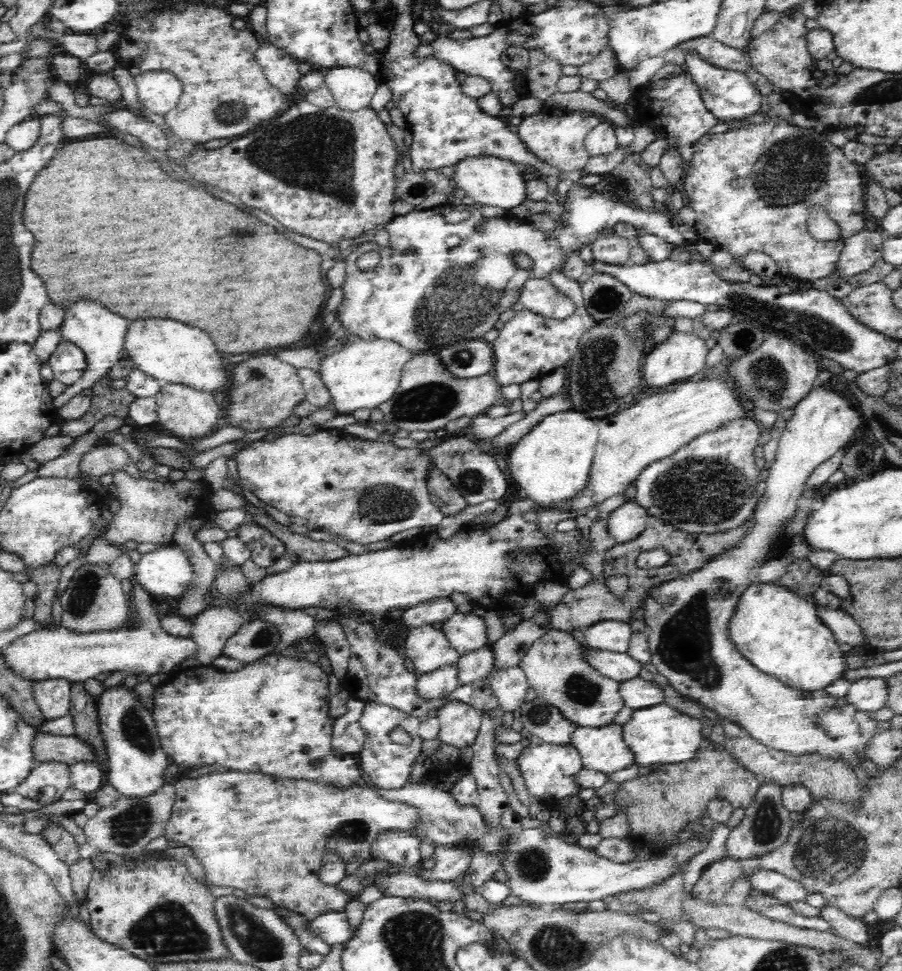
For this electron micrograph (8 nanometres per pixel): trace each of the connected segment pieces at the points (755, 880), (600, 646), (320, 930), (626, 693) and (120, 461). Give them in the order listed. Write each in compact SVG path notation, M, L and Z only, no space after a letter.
M754 868L754 872L748 877L751 888L765 892L770 896L777 896L785 902L804 901L808 893L801 882L784 876L775 870Z
M600 621L583 630L584 640L590 649L612 653L627 653L632 626L620 621Z
M332 911L324 913L318 918L313 918L309 924L312 931L331 947L334 946L336 942L345 942L348 938L351 938L350 923L345 911Z
M634 677L620 683L620 694L631 709L646 709L664 703L664 690L655 682Z
M118 445L94 446L89 452L82 454L78 468L86 476L102 476L110 474L116 468L124 469L129 455Z

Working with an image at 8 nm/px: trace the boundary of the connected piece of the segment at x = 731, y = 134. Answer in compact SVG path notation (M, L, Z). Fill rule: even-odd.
M778 116L766 120L761 124L750 123L748 126L742 126L740 128L733 128L723 133L705 133L699 141L696 141L692 146L690 158L686 161L685 174L683 176L684 187L682 187L682 193L686 198L686 205L693 208L696 212L695 229L698 232L702 241L709 242L714 245L714 250L725 250L732 254L732 256L738 257L746 252L764 252L776 262L778 267L778 275L782 277L795 278L798 282L814 282L814 280L820 280L820 278L826 278L829 274L834 272L836 268L840 253L844 246L844 240L860 230L871 225L869 217L865 212L865 190L867 184L863 179L862 167L849 160L845 155L842 148L838 148L832 144L830 137L820 133L818 128L814 127L799 127L798 125L788 124L786 120L778 118ZM820 205L828 216L840 227L841 233L838 240L831 240L828 242L818 242L812 238L810 231L808 230L808 210L810 206Z

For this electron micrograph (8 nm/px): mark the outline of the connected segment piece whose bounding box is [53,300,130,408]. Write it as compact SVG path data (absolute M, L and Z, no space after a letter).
M78 300L66 308L65 314L66 316L58 326L58 330L64 340L73 342L82 349L86 355L87 367L80 380L74 384L66 385L62 394L54 396L53 403L56 408L60 408L73 396L82 394L85 389L91 388L98 378L109 374L110 368L120 360L120 354L124 355L122 346L124 346L124 336L126 336L128 322L130 322L130 320L110 312L108 308L100 306L94 300Z

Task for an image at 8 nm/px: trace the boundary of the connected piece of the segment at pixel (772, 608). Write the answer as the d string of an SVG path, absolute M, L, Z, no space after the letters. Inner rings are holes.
M752 583L743 592L727 623L729 638L738 652L762 674L768 674L796 690L824 689L845 673L845 653L836 643L833 632L820 620L814 605L778 583Z

